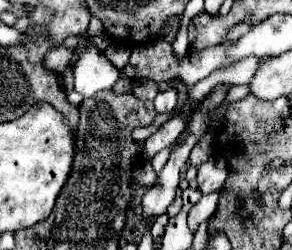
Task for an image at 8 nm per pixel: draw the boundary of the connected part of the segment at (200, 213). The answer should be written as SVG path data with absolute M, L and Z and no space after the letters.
M226 187L218 189L216 193L202 195L202 199L192 207L192 211L190 211L190 215L188 215L188 225L190 225L192 231L196 231L202 221L206 221L206 219L210 219L210 217L214 215L214 211L216 211L216 207L218 207L218 199L220 199L220 195L222 195L224 189L226 189Z

